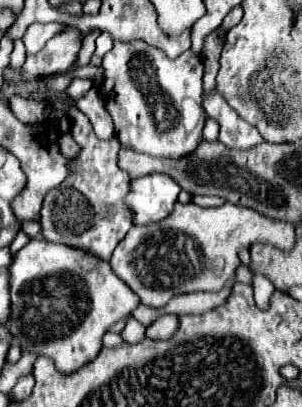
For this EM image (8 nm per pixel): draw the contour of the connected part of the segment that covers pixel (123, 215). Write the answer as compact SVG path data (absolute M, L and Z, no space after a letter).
M77 108L69 112L71 134L79 144L79 154L69 160L69 176L63 184L45 196L41 206L41 236L43 240L73 246L89 252L95 258L109 260L117 242L129 232L131 218L123 206L123 196L129 186L129 174L117 166L119 140L99 140L91 122Z

